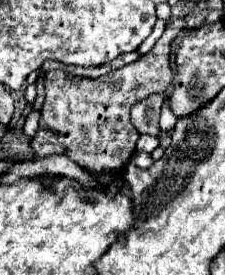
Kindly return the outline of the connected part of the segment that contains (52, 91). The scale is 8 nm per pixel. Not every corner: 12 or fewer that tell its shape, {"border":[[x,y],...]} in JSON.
{"border":[[173,20],[137,62],[85,78],[45,72],[35,158],[119,174],[129,110],[165,92]]}

